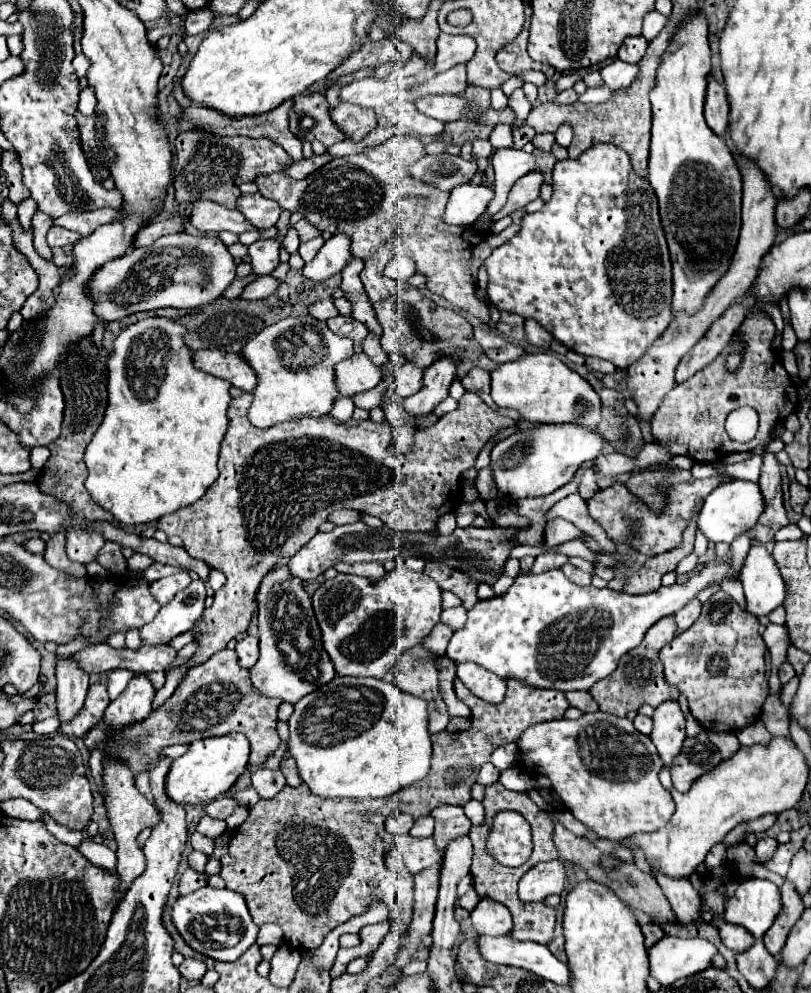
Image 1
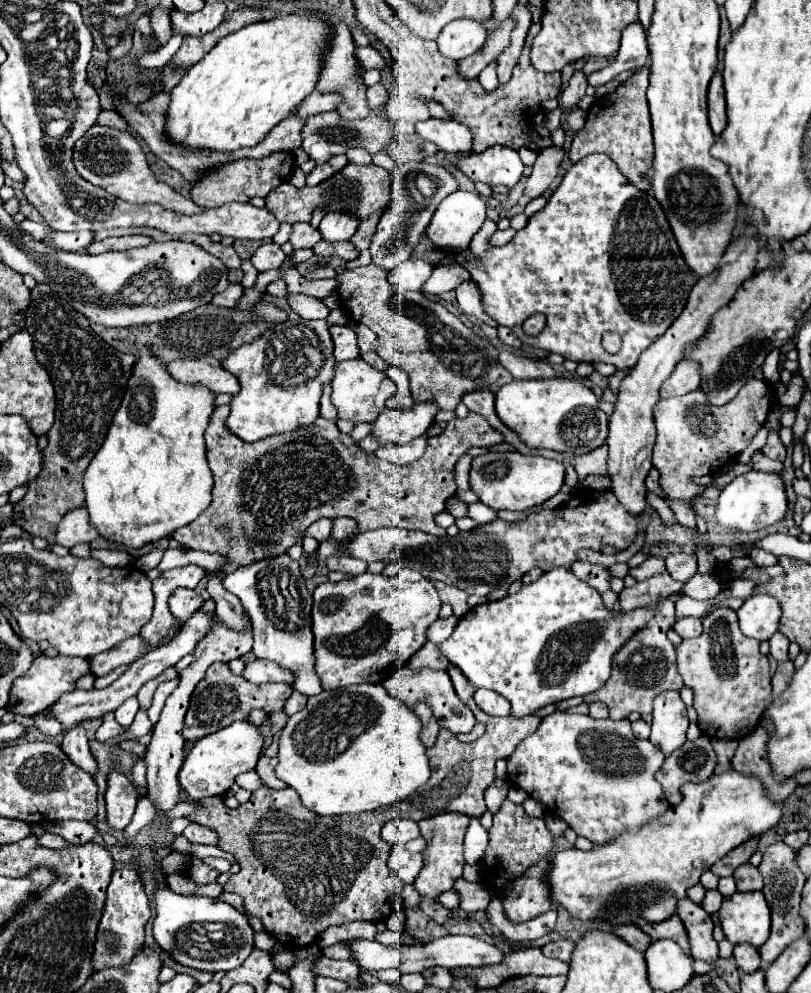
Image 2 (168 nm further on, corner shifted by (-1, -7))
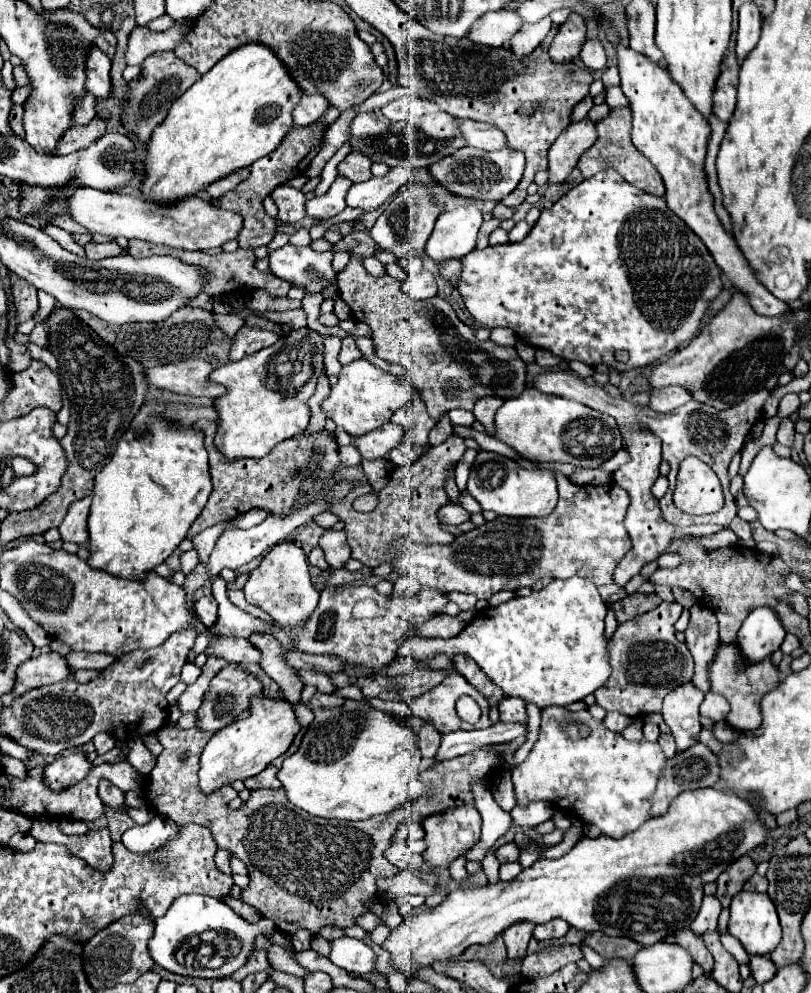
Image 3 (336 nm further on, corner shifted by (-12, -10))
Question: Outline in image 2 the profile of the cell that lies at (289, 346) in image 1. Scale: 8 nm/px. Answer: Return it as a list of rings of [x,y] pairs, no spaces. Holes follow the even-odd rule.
[[[287,319],[285,323],[269,327],[253,343],[235,349],[221,365],[235,375],[241,385],[229,403],[231,413],[225,421],[233,435],[253,443],[311,425],[319,417],[323,383],[331,381],[335,367],[329,323],[323,319]]]

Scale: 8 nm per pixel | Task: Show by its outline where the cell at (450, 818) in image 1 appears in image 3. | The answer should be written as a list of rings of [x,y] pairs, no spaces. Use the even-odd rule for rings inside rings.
[[[460,806],[460,808],[452,808],[446,810],[442,814],[434,814],[430,818],[426,818],[422,822],[422,828],[426,830],[426,852],[422,854],[422,858],[426,860],[426,864],[432,870],[444,870],[450,868],[450,864],[460,858],[466,856],[466,852],[480,840],[480,828],[482,828],[482,820],[480,814],[474,806]]]

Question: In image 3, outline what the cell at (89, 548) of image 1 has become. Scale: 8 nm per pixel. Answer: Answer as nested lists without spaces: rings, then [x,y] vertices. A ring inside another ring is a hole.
[[[90,498],[76,500],[70,506],[66,518],[58,526],[64,542],[76,542],[76,544],[88,542],[88,512],[90,512]]]

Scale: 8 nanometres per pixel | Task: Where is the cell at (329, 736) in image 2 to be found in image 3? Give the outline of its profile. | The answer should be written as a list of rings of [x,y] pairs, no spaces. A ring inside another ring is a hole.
[[[364,698],[346,700],[336,708],[314,708],[314,722],[308,726],[300,748],[288,756],[278,772],[288,800],[312,816],[336,818],[336,820],[368,820],[378,814],[388,814],[402,804],[424,796],[432,782],[420,780],[420,750],[416,734],[408,724],[400,724],[390,712],[374,708]]]

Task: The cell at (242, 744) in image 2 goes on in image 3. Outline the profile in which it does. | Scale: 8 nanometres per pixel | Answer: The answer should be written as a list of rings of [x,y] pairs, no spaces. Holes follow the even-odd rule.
[[[262,694],[260,698],[252,700],[250,712],[252,714],[248,718],[238,720],[216,732],[206,744],[200,756],[200,770],[198,770],[200,790],[204,794],[212,794],[220,790],[224,784],[232,784],[234,780],[244,780],[260,774],[274,758],[278,758],[290,748],[294,736],[300,730],[300,724],[294,716],[290,702]]]

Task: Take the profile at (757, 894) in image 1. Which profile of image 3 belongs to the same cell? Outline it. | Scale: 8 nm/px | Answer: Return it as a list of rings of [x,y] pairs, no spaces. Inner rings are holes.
[[[742,890],[732,898],[728,930],[730,930],[732,936],[736,936],[742,942],[742,946],[748,954],[760,954],[760,956],[770,954],[782,940],[782,928],[780,928],[776,908],[774,908],[772,900],[766,894],[760,894],[760,892]]]

